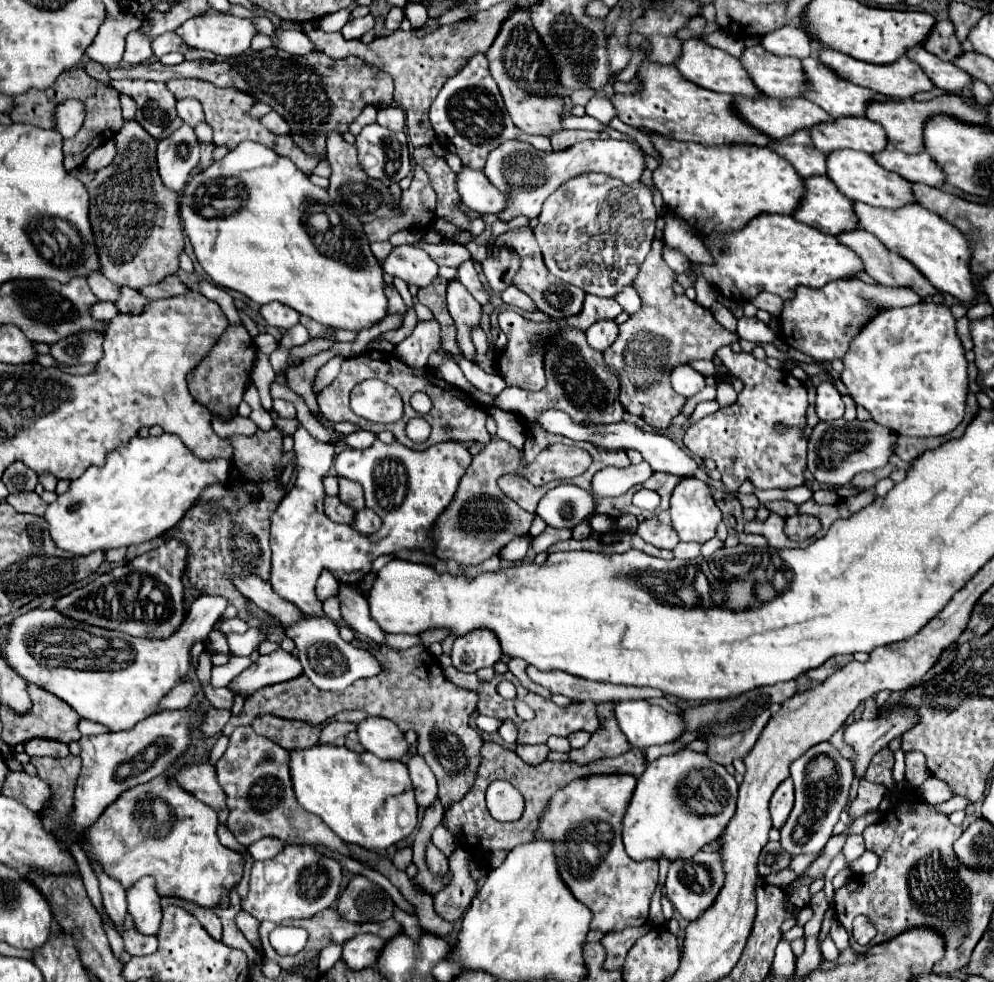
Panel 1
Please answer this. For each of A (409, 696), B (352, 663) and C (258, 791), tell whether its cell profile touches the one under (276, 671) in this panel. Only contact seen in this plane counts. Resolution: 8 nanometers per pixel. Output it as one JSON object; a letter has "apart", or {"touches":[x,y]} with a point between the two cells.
{"A":{"touches":[274,684]},"B":{"touches":[300,663]},"C":"apart"}

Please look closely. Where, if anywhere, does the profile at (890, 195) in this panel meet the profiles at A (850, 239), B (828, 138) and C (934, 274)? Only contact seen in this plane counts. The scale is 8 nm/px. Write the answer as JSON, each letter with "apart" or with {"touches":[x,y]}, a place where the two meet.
{"A":"apart","B":{"touches":[852,149]},"C":{"touches":[883,207]}}

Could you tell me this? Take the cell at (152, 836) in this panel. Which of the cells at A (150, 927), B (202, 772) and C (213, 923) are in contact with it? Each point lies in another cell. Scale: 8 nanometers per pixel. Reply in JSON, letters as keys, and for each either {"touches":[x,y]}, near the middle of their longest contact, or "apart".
{"A":{"touches":[154,881]},"B":{"touches":[197,799]},"C":{"touches":[205,908]}}

